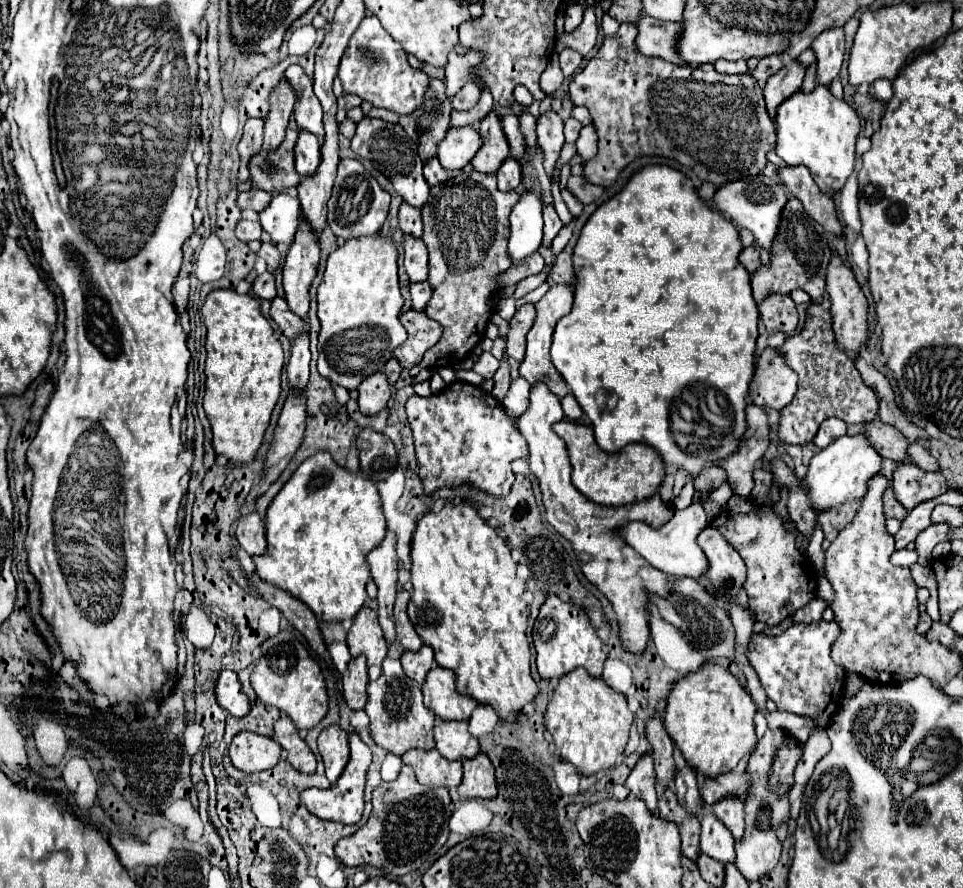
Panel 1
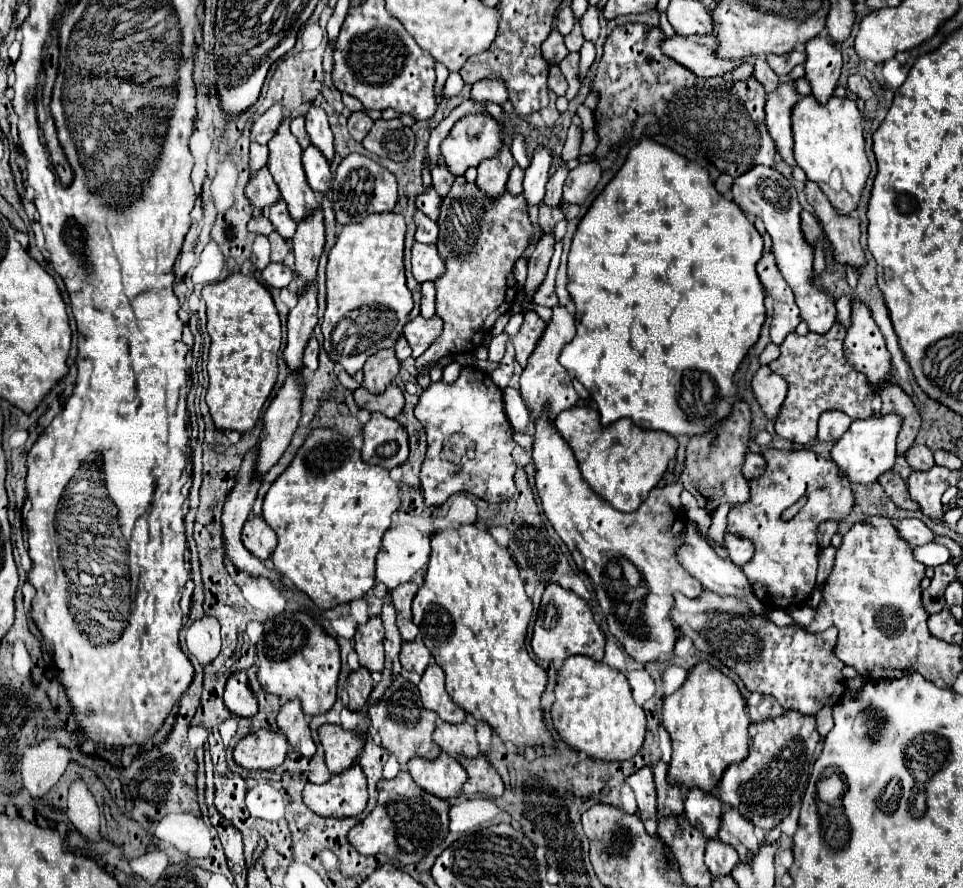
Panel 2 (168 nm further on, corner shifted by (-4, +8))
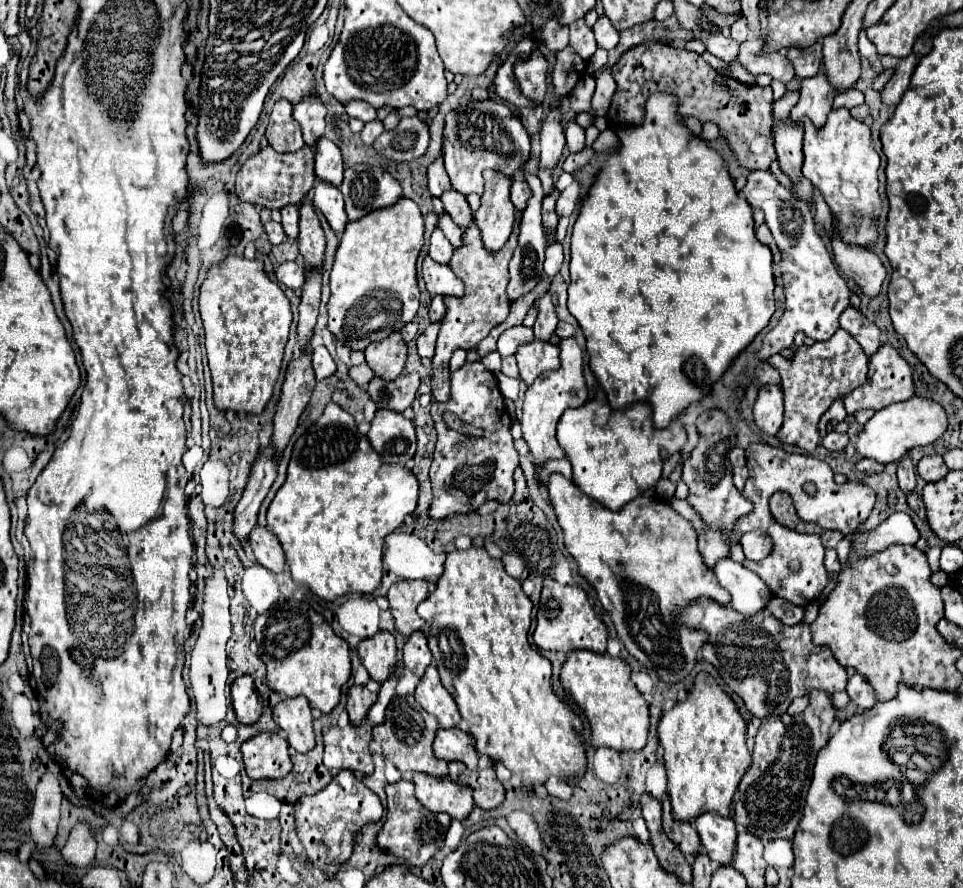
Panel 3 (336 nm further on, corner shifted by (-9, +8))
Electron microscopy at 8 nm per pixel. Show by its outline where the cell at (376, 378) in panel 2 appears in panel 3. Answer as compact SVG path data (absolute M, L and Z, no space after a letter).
M393 332L385 340L371 344L365 350L365 358L375 376L379 376L381 380L395 380L405 368L407 344L403 342L399 332Z

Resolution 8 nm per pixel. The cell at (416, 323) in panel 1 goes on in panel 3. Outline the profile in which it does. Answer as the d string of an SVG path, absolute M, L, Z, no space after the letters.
M433 322L417 338L417 350L419 350L421 358L433 358L433 350L435 350L435 340L437 340L439 328L441 328L441 322Z

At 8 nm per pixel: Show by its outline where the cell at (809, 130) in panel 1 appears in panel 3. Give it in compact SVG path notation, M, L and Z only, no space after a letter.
M837 108L829 114L823 128L815 128L811 120L803 120L803 174L817 186L839 220L839 234L845 242L869 246L877 238L877 218L881 214L881 198L877 194L879 154L871 146L871 130L855 120L847 108Z

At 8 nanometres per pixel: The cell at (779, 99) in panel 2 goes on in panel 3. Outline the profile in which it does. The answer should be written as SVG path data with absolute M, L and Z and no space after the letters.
M791 120L773 124L773 144L777 150L777 162L781 170L795 182L795 196L811 202L811 182L801 174L803 164L803 124Z

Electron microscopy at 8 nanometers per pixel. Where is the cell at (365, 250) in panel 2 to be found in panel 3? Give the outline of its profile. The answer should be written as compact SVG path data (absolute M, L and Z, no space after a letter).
M399 200L389 208L375 210L361 220L347 222L345 232L335 254L331 272L331 298L327 302L329 324L327 328L349 350L363 352L369 344L387 338L391 332L399 332L403 324L411 322L419 308L419 288L415 276L415 262L423 246L423 218L413 200Z

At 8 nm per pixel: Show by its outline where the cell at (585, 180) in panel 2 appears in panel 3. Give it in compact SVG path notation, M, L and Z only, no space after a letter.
M575 180L569 188L565 188L561 192L561 196L557 200L557 208L555 208L559 216L569 216L575 210L575 206L577 206L577 202L581 198L579 190L581 190L581 184L579 184L579 180Z

